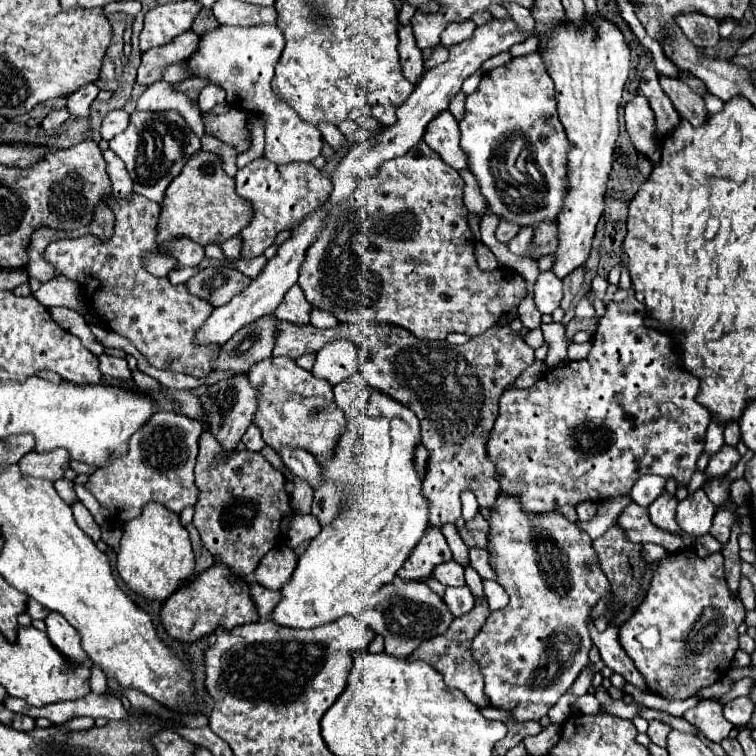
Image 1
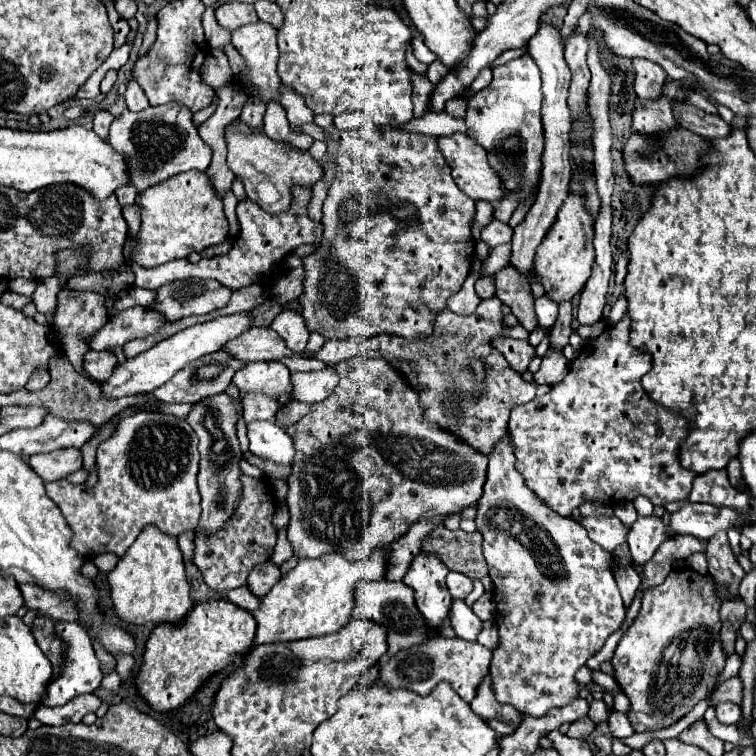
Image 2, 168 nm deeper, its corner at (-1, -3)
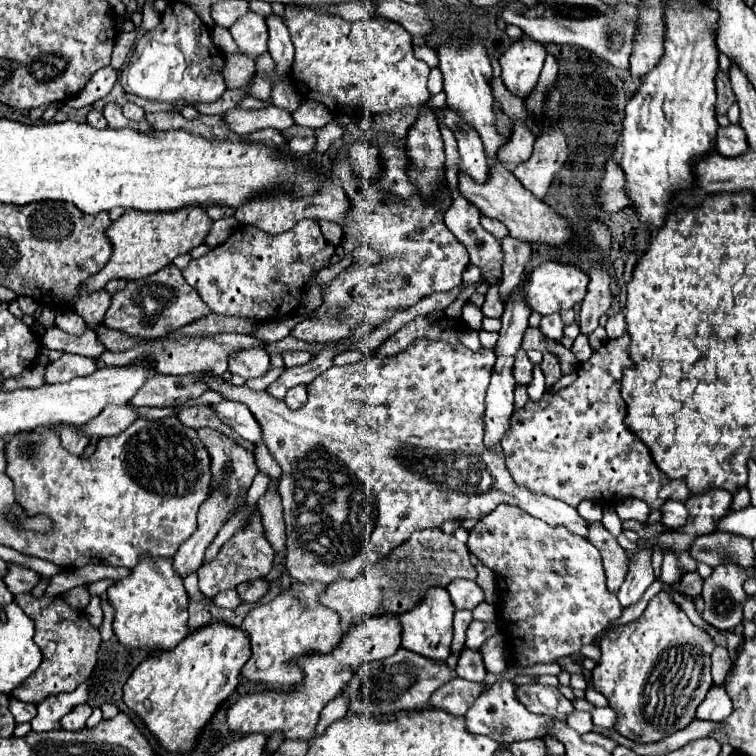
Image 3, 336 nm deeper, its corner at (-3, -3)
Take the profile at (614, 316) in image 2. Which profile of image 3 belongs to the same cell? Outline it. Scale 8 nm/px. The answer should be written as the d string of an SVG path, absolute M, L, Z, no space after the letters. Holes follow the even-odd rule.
M619 312L615 316L611 316L605 324L605 330L607 330L607 338L619 338L625 334L625 314Z

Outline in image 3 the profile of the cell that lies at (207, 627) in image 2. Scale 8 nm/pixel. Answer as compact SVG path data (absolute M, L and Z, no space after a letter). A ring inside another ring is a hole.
M215 624L215 628L205 628L203 632L191 632L173 650L159 652L135 668L135 672L123 686L123 702L127 704L129 710L135 712L137 718L143 720L143 724L157 738L161 748L173 754L187 754L195 748L203 728L211 722L219 706L237 688L241 668L249 660L249 656L251 656L251 646L247 634L241 632L241 628L223 628L221 624Z

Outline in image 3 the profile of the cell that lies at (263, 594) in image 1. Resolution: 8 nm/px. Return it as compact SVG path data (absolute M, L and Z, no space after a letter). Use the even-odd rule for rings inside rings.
M227 590L227 592L219 592L219 594L213 598L213 604L219 606L219 608L229 608L229 610L233 610L233 608L237 608L237 606L241 604L241 600L239 600L239 596L237 596L235 590Z

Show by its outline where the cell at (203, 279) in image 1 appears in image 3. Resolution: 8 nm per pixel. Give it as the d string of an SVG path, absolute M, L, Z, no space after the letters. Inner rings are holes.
M169 264L161 268L159 272L131 280L127 286L111 296L111 306L105 312L103 324L107 328L119 330L121 334L129 338L139 338L139 340L153 340L159 336L167 336L173 330L179 330L199 318L205 318L211 310L199 300L199 294L195 288L191 288L183 276L181 270L175 264Z

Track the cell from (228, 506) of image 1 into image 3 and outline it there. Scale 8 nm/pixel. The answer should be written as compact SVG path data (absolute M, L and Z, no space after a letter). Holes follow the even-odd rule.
M259 512L253 516L251 524L247 528L243 528L243 532L237 532L231 540L227 540L221 548L221 552L217 554L217 558L211 564L203 564L197 570L199 576L199 588L207 598L213 598L215 594L229 590L229 588L237 588L243 582L251 582L257 578L263 578L269 574L273 564L273 548L269 546L265 534L263 534L263 524L261 524L261 516Z

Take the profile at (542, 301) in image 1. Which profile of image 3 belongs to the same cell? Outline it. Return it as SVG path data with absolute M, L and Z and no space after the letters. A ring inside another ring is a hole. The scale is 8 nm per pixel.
M551 314L551 316L541 318L539 330L541 330L547 338L559 342L561 336L563 336L563 322L561 322L561 316L559 316L559 314Z

